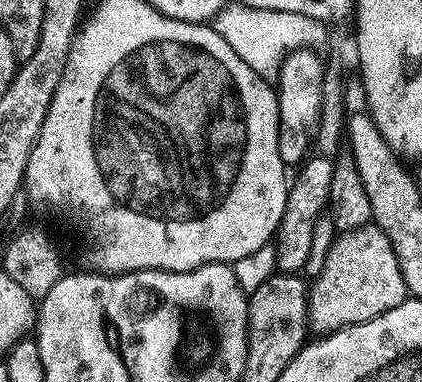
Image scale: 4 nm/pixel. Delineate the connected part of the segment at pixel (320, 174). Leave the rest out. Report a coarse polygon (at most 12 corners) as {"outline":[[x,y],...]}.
{"outline":[[314,155],[289,186],[277,268],[297,274],[330,204],[334,161]]}

